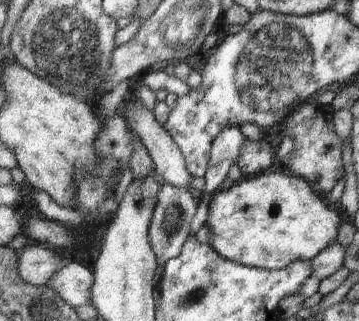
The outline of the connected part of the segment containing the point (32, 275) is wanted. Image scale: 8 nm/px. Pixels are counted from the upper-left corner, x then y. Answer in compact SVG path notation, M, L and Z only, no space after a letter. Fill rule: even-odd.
M30 242L16 251L19 276L32 285L46 286L50 276L64 266L60 250Z

